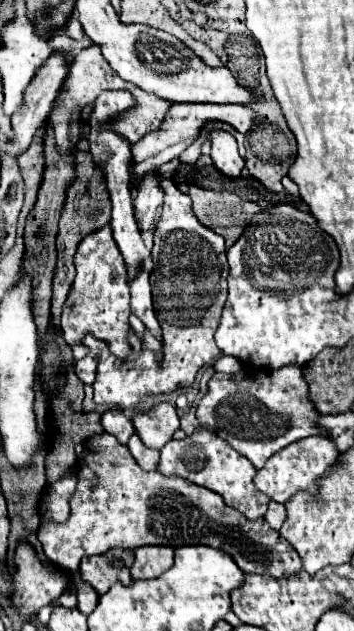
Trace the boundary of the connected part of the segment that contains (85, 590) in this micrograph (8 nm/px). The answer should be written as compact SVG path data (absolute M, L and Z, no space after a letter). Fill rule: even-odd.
M76 573L74 577L74 585L76 585L76 597L78 597L78 611L84 613L84 615L90 615L96 605L98 605L98 593L94 591L92 585L86 585L80 577L80 573Z

